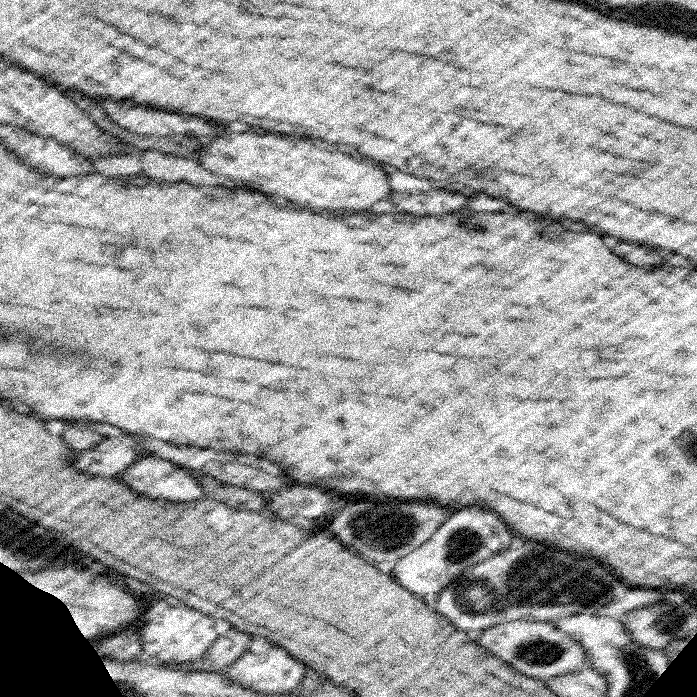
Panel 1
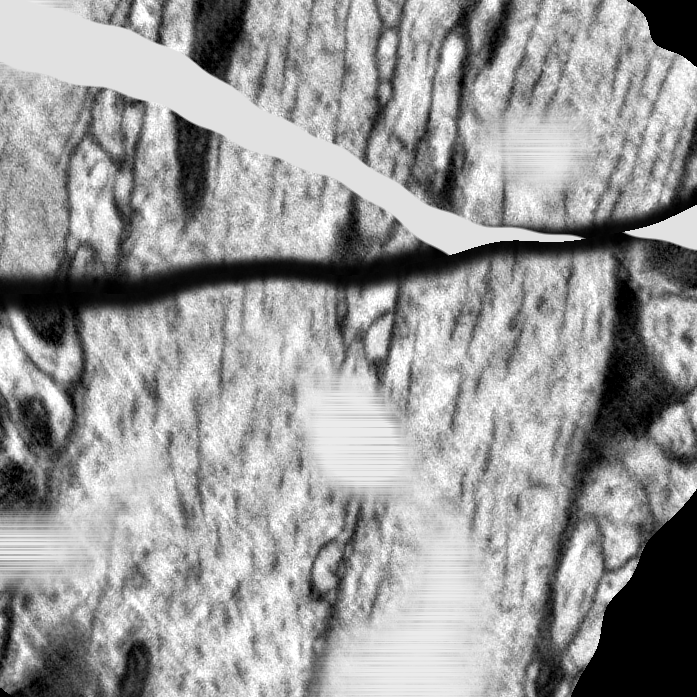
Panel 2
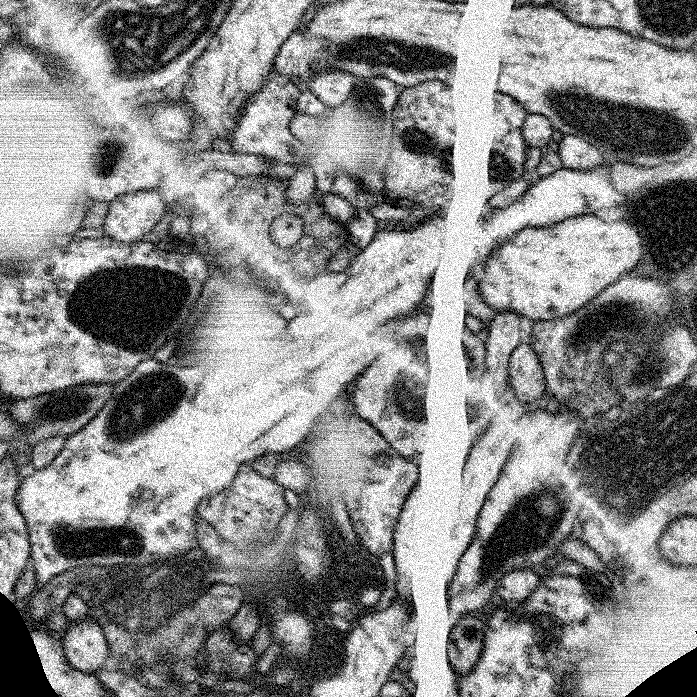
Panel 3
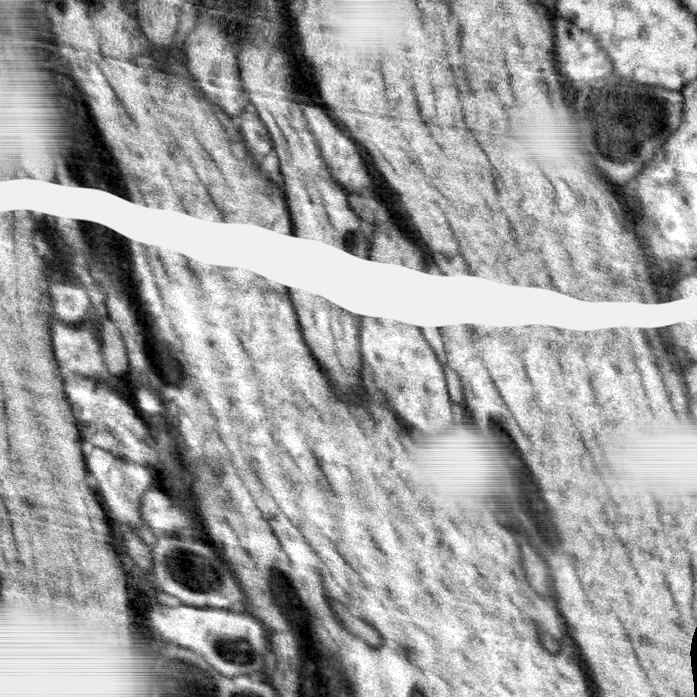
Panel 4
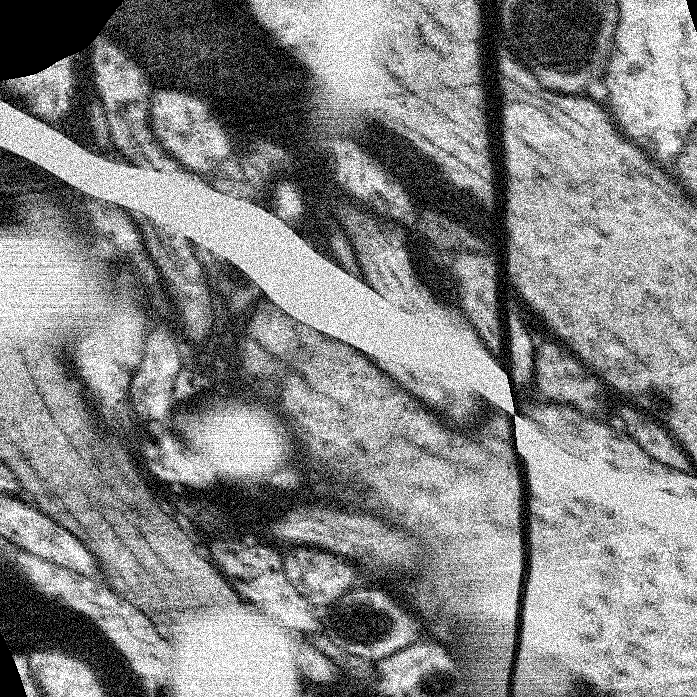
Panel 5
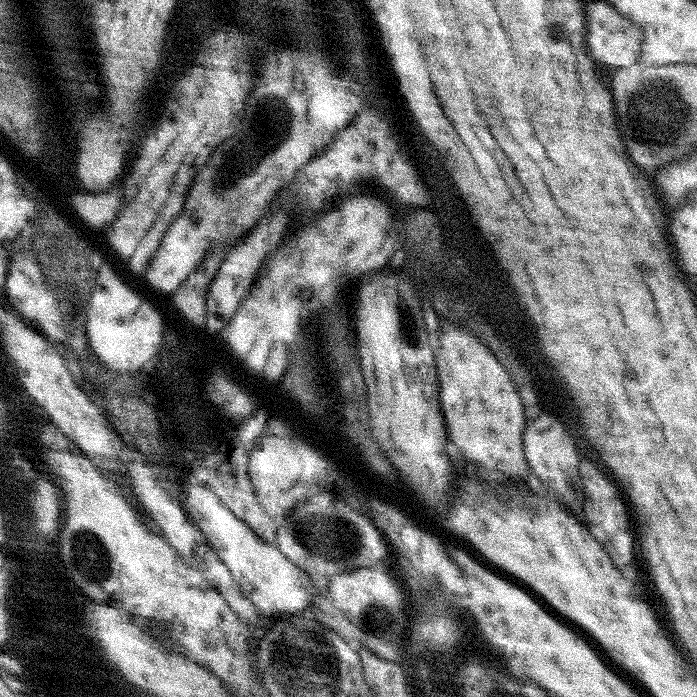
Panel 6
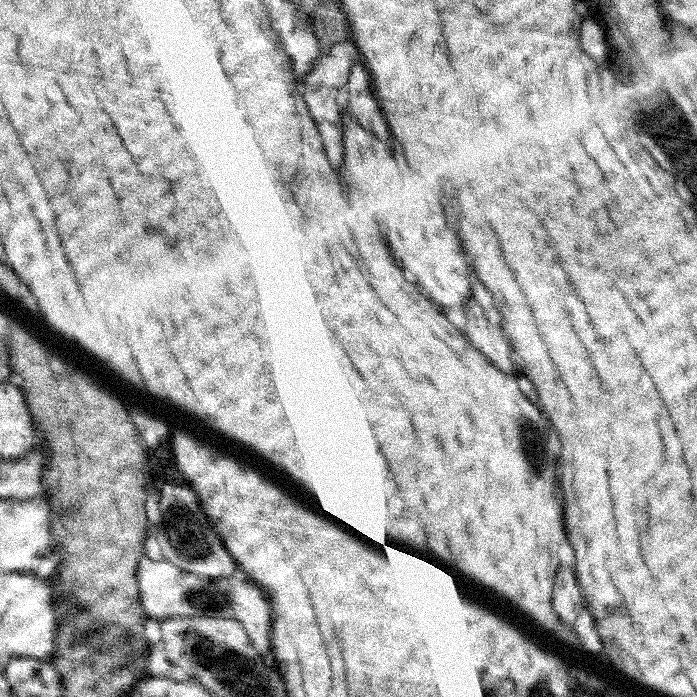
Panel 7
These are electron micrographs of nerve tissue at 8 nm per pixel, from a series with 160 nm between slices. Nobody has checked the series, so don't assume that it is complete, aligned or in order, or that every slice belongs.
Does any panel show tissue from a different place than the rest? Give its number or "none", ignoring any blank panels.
3

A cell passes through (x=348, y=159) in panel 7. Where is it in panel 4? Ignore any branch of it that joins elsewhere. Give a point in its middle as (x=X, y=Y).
(x=403, y=366)

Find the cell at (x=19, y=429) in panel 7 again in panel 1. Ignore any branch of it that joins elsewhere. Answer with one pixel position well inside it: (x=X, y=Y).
(x=171, y=634)

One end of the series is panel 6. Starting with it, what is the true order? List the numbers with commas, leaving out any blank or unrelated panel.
6, 5, 4, 2, 1, 7

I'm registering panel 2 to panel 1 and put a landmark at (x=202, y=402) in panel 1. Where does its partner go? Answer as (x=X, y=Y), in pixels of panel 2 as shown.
(x=163, y=196)

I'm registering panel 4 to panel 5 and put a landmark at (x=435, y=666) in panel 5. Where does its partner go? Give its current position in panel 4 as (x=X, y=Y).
(x=261, y=640)

